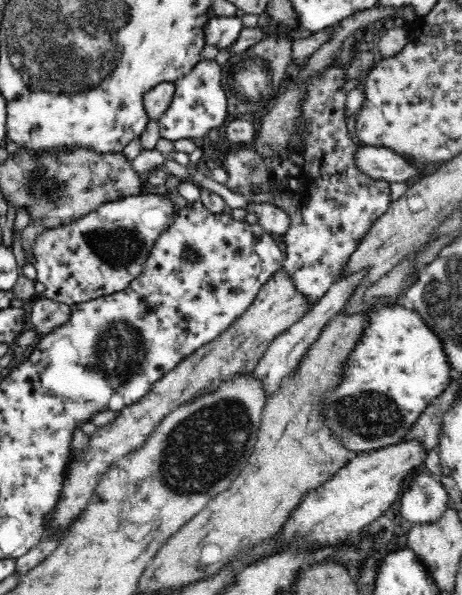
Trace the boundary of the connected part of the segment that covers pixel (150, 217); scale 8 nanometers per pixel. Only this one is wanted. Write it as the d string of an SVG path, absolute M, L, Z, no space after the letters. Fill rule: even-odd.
M164 192L159 195L139 193L104 203L87 215L59 224L59 227L41 228L31 243L30 256L33 257L36 269L35 280L45 285L46 297L73 305L100 298L102 295L111 295L129 287L129 282L141 273L153 242L171 227L174 211L178 210L168 204L163 196Z

